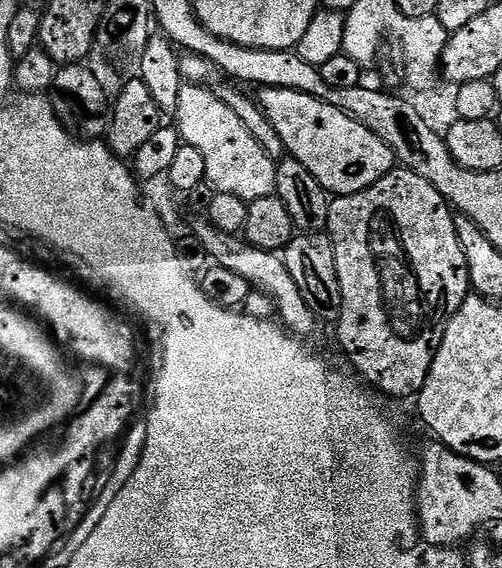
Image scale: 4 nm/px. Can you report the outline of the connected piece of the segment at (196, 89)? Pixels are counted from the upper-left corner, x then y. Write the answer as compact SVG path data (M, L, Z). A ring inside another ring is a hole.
M183 83L180 102L176 113L176 127L181 143L196 146L204 158L206 180L211 189L224 194L236 194L236 198L247 202L256 198L275 195L276 161L252 138L248 126L236 118L233 110L228 110L220 102L217 91L201 84Z

